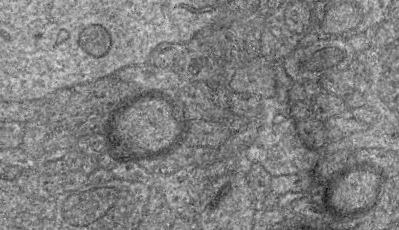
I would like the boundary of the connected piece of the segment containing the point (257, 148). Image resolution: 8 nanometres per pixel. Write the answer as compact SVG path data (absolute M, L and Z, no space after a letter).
M275 64L275 94L260 103L260 127L254 141L239 156L239 169L245 166L260 164L271 177L296 174L312 174L319 159L320 151L307 148L300 140L296 121L288 113L289 89L293 84L282 64Z

